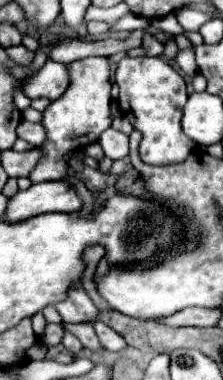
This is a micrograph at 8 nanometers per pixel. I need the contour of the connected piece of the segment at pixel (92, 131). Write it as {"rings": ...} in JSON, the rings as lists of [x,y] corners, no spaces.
{"rings":[[[86,57],[82,61],[70,63],[68,65],[72,83],[68,91],[50,103],[46,111],[42,113],[42,127],[46,129],[46,141],[40,147],[42,159],[34,167],[30,181],[40,183],[40,181],[52,181],[52,179],[64,179],[68,173],[68,163],[64,155],[78,151],[94,141],[98,141],[100,133],[110,127],[110,63],[106,57]]]}

